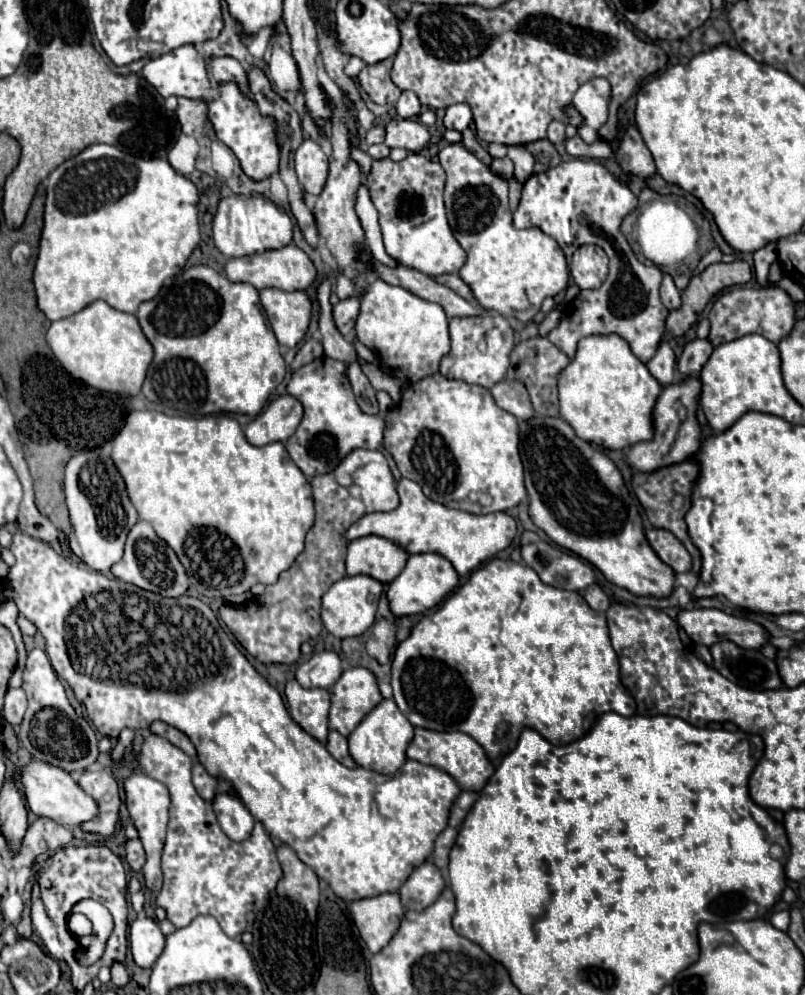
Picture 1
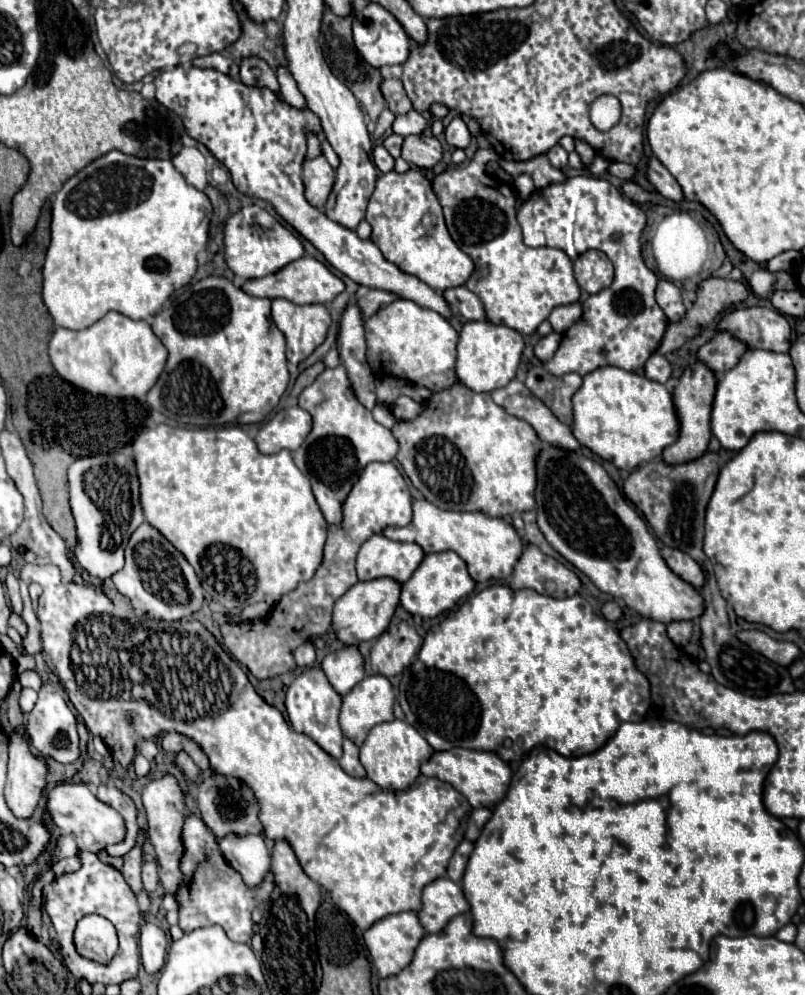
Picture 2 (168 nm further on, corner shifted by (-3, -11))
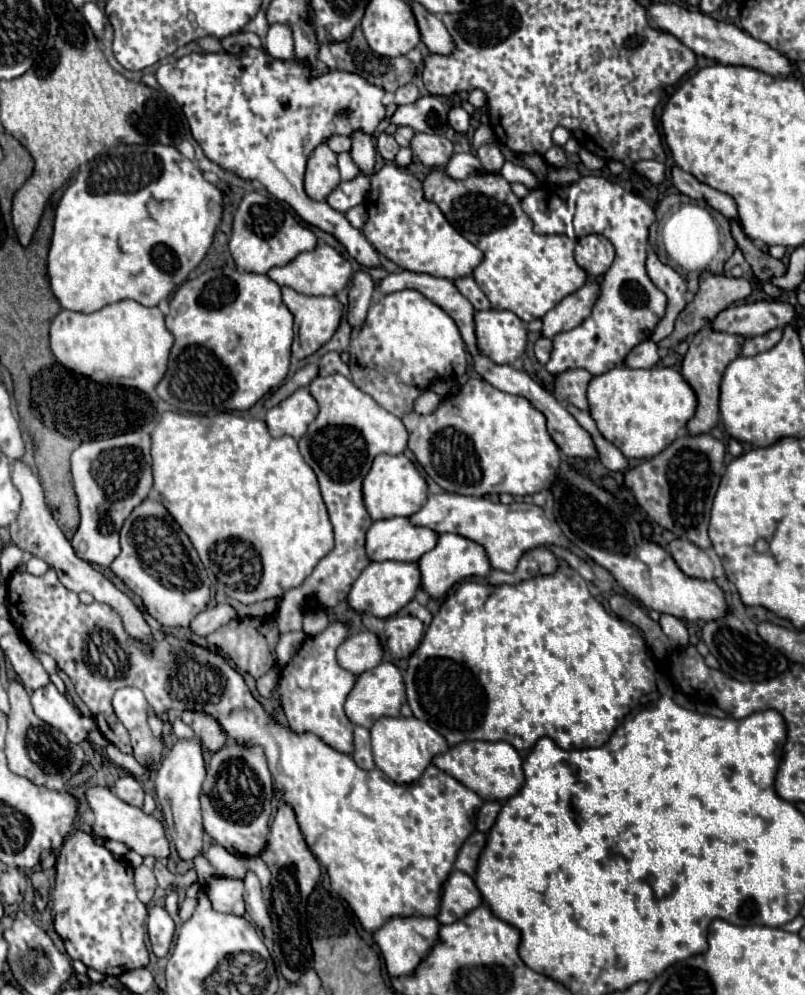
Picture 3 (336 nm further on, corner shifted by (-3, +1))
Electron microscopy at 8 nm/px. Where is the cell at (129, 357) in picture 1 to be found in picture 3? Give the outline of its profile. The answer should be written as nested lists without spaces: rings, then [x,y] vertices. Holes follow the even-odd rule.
[[[130,299],[106,305],[90,315],[64,309],[50,325],[52,353],[64,367],[96,383],[116,383],[144,393],[152,391],[160,377],[164,377],[172,343],[174,337],[166,329],[160,309],[144,307]]]

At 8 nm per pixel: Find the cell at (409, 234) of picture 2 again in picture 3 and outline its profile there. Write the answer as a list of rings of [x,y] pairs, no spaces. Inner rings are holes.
[[[384,165],[374,173],[366,211],[368,221],[362,229],[364,235],[380,255],[402,269],[454,281],[456,277],[472,275],[476,265],[482,261],[480,249],[476,249],[476,245],[464,239],[446,221],[436,203],[424,197],[420,179],[398,165]]]

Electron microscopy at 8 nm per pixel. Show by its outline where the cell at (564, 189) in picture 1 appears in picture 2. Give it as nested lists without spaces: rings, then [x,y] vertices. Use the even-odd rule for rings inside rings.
[[[572,177],[564,183],[554,183],[548,185],[546,189],[536,189],[528,201],[518,211],[518,223],[524,233],[524,243],[528,247],[556,247],[568,253],[568,257],[574,261],[576,255],[588,251],[588,249],[598,249],[608,255],[616,269],[614,283],[598,294],[591,295],[584,301],[584,317],[580,323],[570,327],[566,335],[562,337],[562,343],[556,351],[556,355],[544,363],[548,373],[560,377],[564,373],[580,373],[582,377],[592,373],[592,369],[600,369],[600,365],[616,365],[624,371],[640,371],[646,363],[646,359],[658,349],[660,339],[666,331],[668,319],[660,305],[654,299],[654,289],[658,283],[658,277],[646,267],[642,259],[642,231],[646,227],[646,213],[632,203],[630,199],[626,201],[624,195],[610,185],[606,179],[594,179],[594,177]]]

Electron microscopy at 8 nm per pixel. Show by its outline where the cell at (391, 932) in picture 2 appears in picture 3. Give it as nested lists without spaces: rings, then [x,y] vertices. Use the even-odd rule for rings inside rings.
[[[390,917],[378,931],[374,931],[374,941],[382,951],[382,957],[386,961],[386,969],[392,977],[412,973],[416,965],[420,963],[420,957],[432,949],[438,937],[440,923],[434,917]]]

